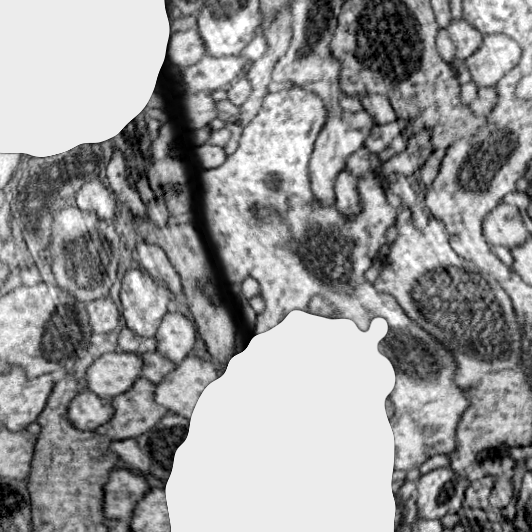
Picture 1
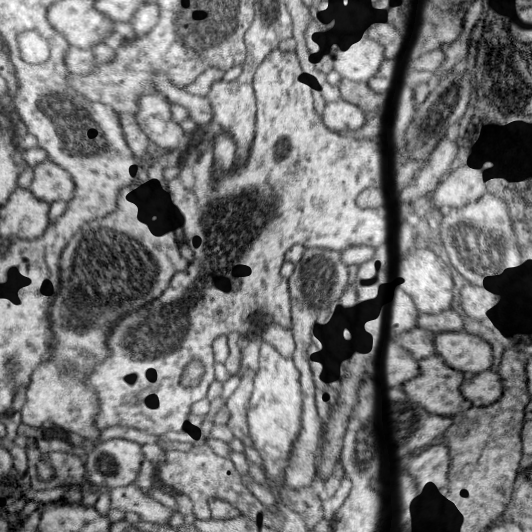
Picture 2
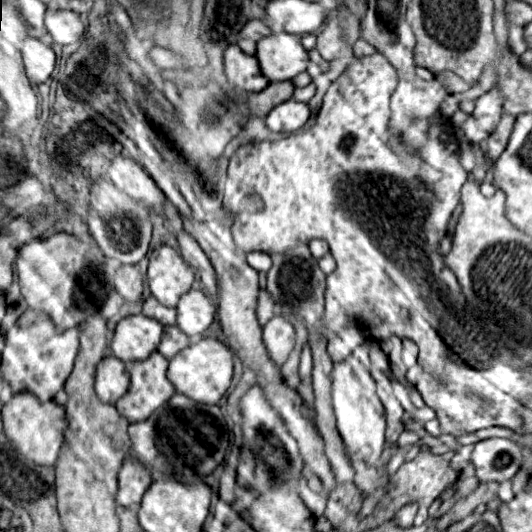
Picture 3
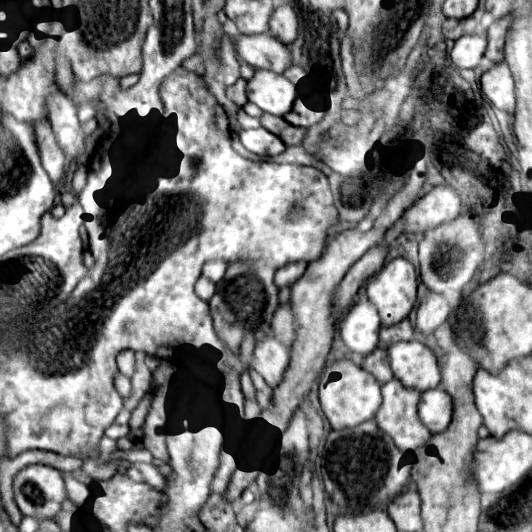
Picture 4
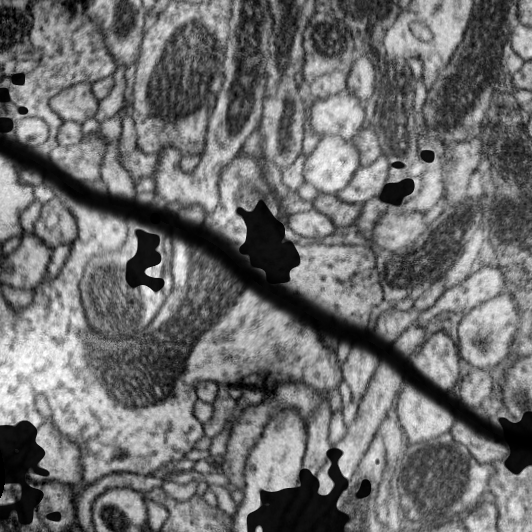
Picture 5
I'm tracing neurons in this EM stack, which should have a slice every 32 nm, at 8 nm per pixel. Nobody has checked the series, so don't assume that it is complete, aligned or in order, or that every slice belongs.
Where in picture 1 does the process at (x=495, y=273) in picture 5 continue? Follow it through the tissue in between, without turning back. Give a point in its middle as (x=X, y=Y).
(x=91, y=196)

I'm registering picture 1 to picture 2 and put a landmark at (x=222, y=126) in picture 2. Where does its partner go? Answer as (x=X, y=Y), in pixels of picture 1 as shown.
(x=352, y=155)

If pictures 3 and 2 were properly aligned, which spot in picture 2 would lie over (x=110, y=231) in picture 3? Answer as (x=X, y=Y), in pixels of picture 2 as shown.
(x=494, y=257)

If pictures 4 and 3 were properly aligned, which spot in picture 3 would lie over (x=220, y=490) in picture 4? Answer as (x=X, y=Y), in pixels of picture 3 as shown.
(x=342, y=477)

